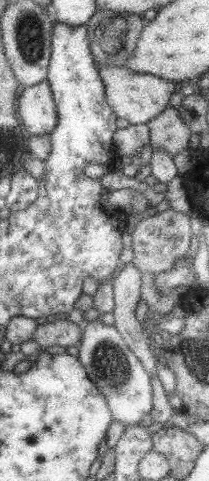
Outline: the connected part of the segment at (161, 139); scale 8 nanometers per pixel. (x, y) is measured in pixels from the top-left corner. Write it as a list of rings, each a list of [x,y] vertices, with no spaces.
[[[166,106],[145,124],[149,127],[149,145],[152,149],[166,150],[172,156],[188,151],[191,131],[173,106]]]

